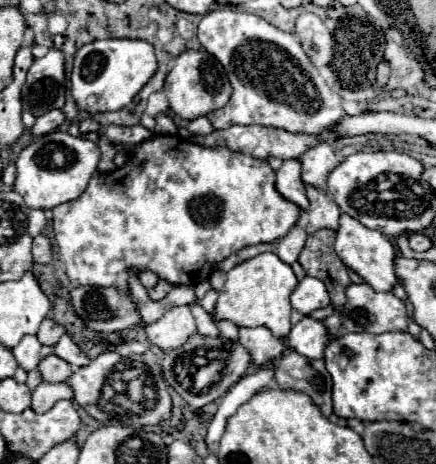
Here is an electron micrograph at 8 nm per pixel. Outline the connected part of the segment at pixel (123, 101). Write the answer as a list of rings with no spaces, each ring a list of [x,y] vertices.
[[[97,40],[81,46],[75,52],[73,70],[69,74],[71,94],[77,110],[89,114],[121,110],[137,96],[155,70],[157,58],[153,46],[145,40]]]

